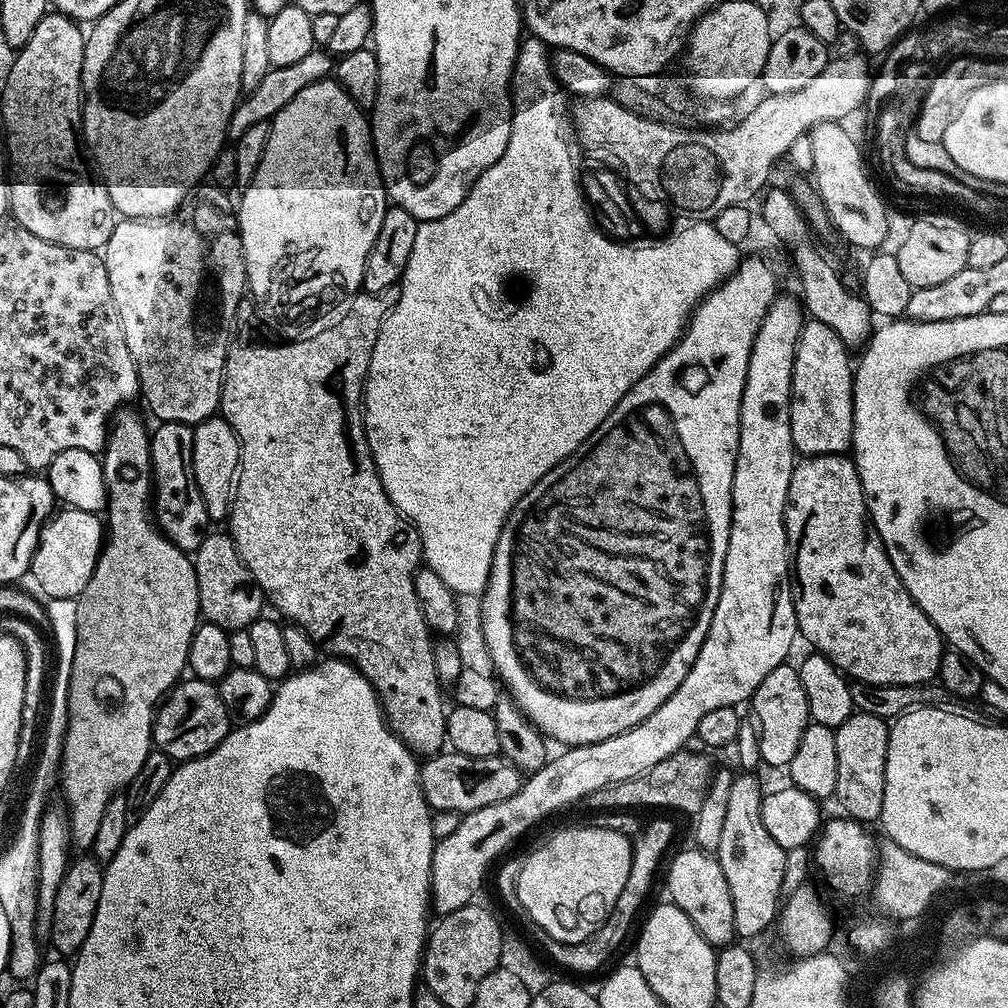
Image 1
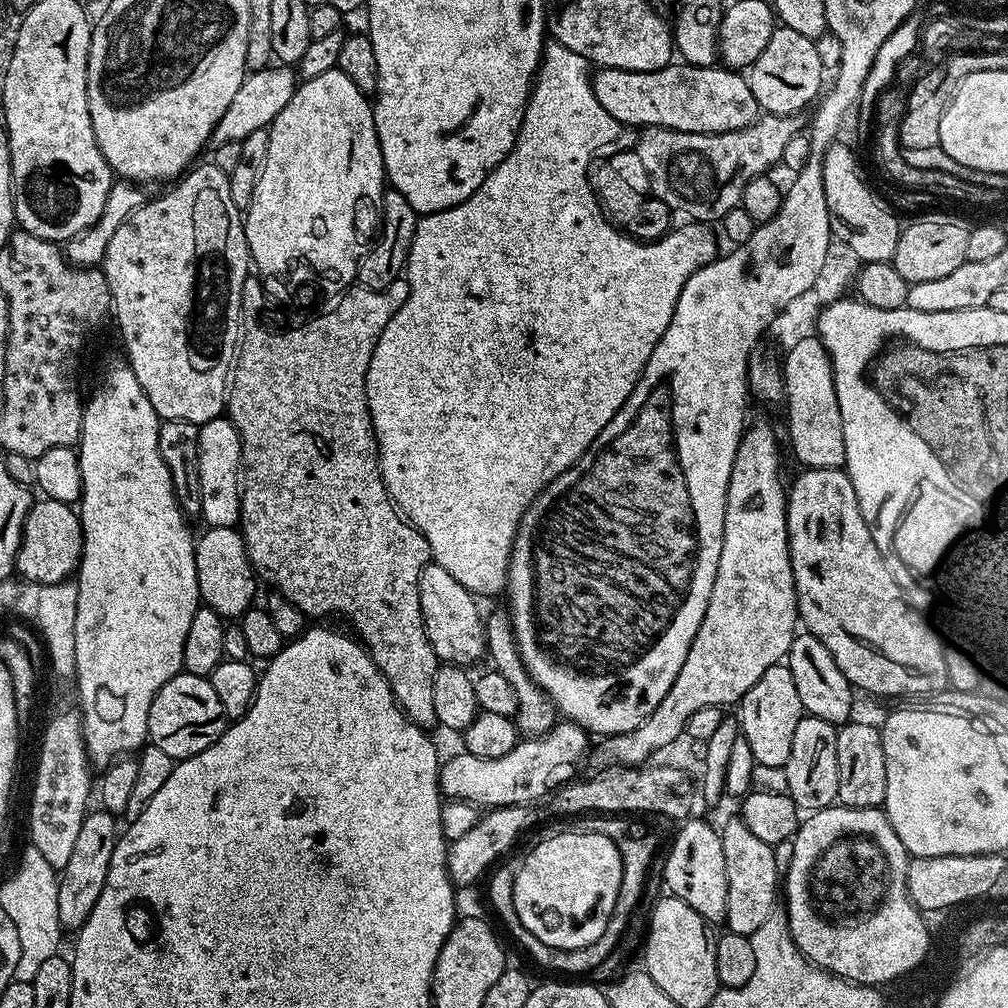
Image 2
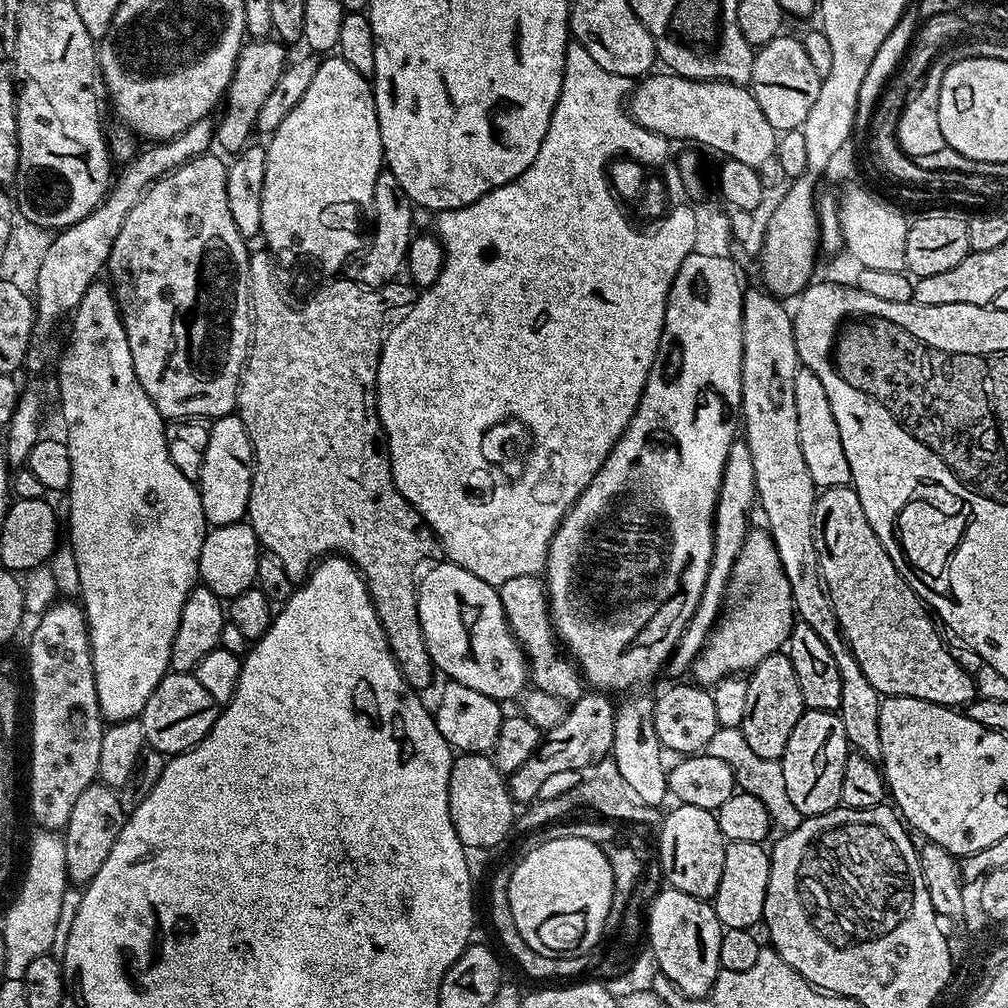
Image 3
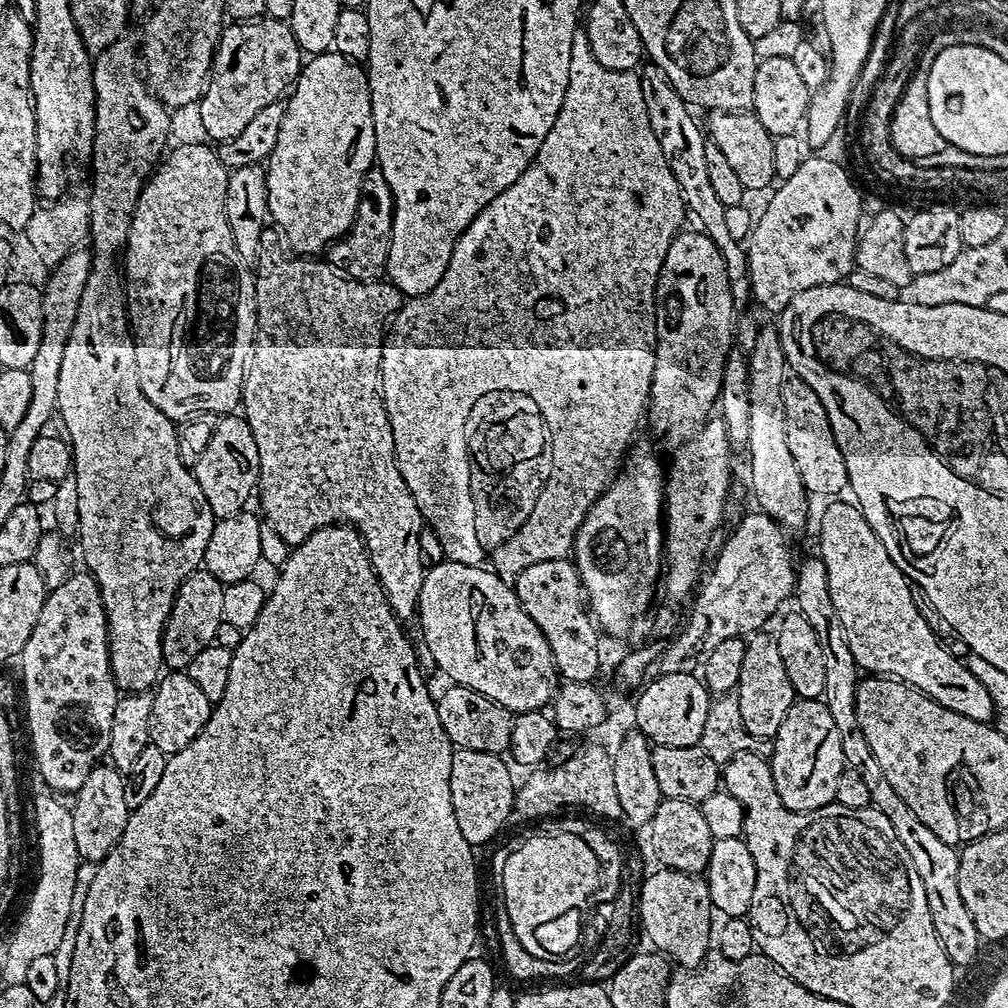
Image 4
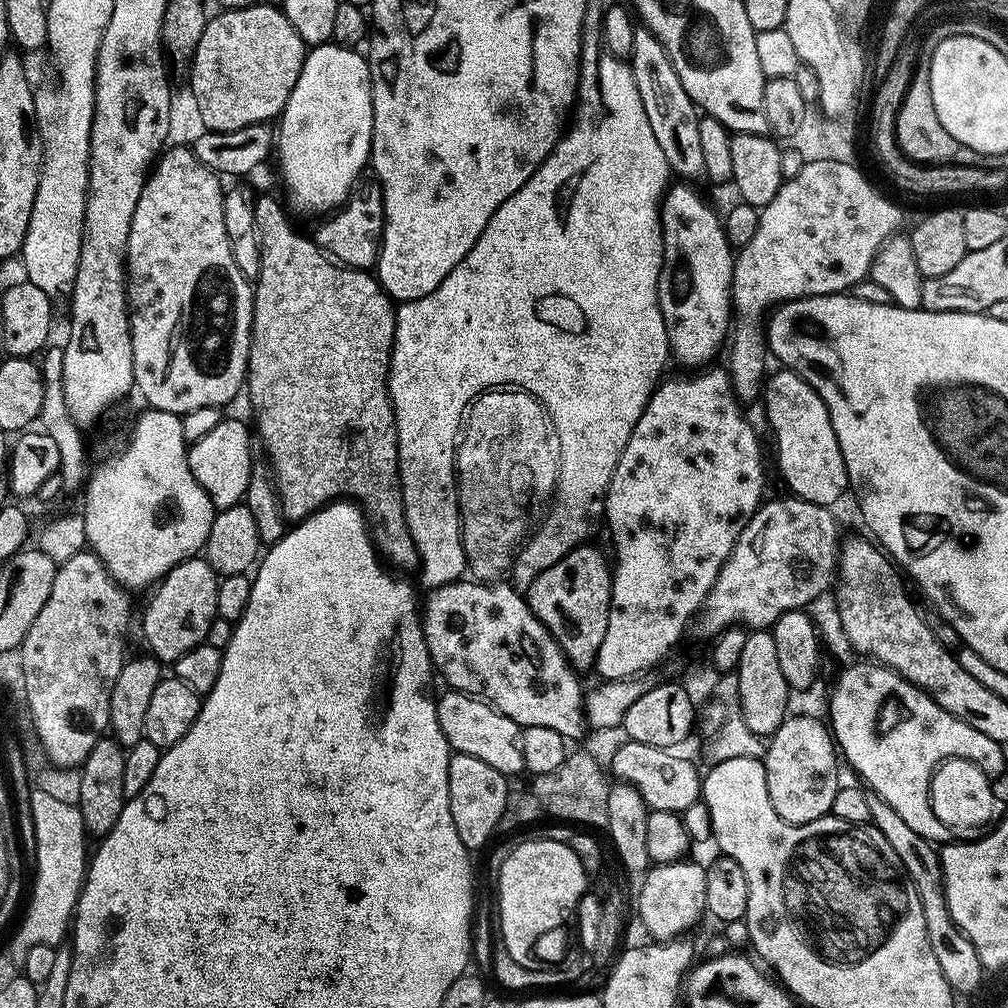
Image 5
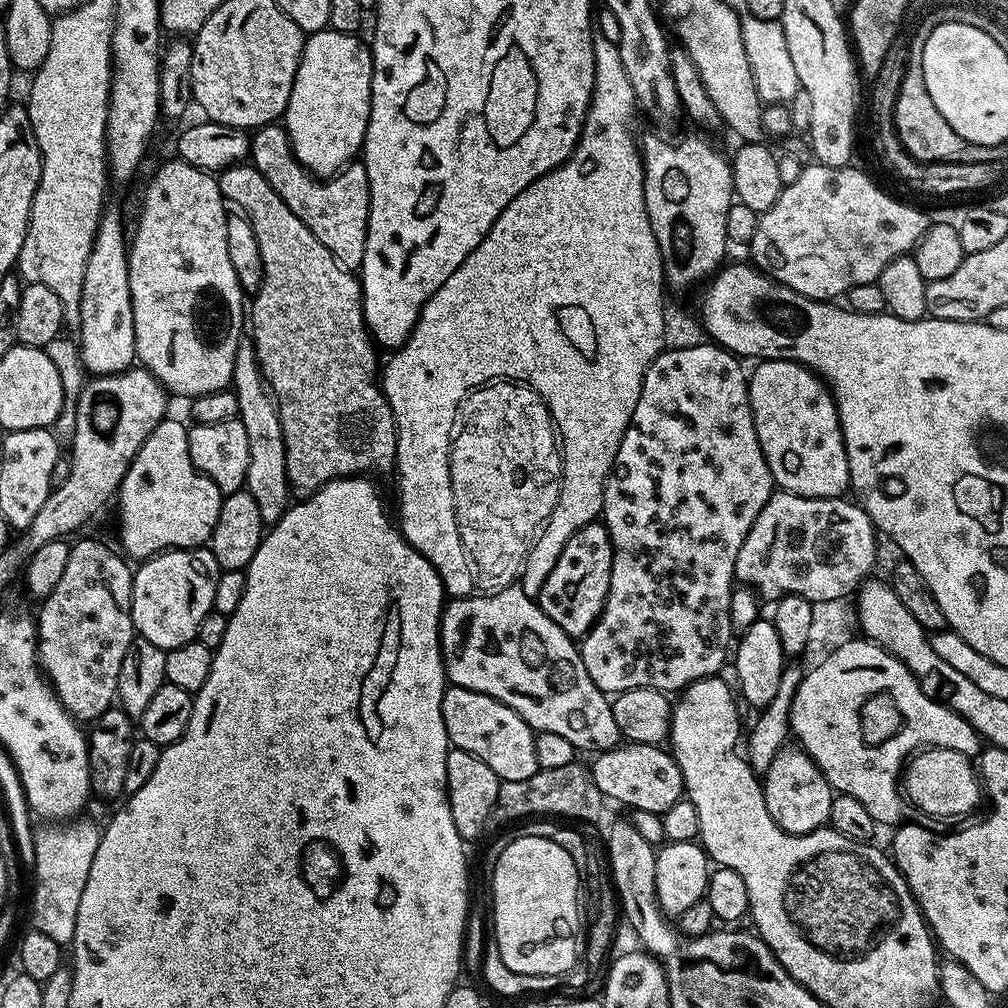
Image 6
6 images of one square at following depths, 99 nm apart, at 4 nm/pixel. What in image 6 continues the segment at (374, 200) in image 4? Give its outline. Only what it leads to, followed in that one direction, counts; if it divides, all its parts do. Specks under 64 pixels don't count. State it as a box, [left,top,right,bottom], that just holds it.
[250,123,370,269]

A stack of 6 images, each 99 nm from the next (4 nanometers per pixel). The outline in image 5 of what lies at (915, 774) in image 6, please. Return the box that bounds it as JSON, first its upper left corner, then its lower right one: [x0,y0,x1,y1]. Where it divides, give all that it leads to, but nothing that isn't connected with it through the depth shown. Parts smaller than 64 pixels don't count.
[928,757,1005,839]

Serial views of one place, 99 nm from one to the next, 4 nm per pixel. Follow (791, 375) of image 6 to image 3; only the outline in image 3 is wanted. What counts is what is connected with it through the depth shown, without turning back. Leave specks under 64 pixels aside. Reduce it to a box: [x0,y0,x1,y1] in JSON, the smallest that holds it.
[794,367,852,489]

